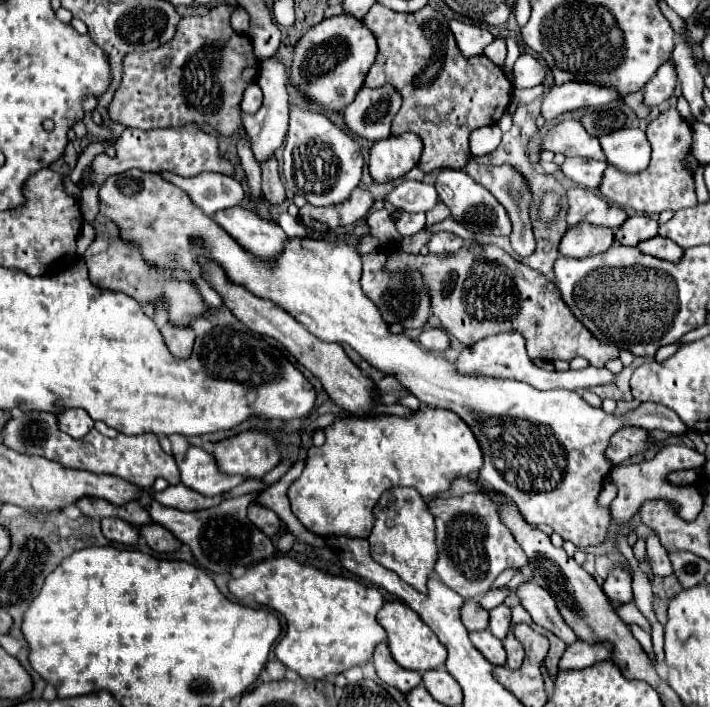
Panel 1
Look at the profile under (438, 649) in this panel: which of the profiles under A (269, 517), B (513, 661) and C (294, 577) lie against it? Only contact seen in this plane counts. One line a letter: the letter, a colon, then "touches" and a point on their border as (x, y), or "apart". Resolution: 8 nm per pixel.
A: apart
B: apart
C: touches (379, 623)

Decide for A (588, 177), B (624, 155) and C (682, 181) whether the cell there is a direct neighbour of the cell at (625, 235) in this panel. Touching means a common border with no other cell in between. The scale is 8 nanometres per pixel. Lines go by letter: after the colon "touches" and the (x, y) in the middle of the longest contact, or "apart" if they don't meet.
A: apart
B: apart
C: touches (644, 214)

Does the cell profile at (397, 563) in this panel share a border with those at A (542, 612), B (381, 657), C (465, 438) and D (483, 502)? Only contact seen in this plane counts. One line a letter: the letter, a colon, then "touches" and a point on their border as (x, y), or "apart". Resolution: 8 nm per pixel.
A: apart
B: apart
C: touches (380, 496)
D: touches (434, 537)

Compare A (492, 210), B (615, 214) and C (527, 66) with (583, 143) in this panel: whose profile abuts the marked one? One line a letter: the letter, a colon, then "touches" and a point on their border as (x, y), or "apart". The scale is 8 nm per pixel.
A: apart
B: apart
C: apart

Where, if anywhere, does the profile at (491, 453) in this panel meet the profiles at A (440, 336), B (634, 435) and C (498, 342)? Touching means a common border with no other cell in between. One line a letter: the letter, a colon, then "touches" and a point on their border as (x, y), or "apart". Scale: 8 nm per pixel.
A: touches (429, 350)
B: touches (614, 434)
C: touches (515, 380)

